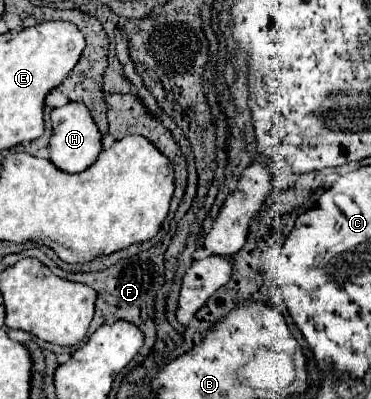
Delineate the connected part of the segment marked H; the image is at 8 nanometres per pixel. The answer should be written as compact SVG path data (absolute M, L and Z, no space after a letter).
M70 102L62 108L54 108L52 126L54 126L54 134L50 138L50 160L64 172L70 172L70 174L84 172L102 154L102 150L104 150L102 134L94 122L94 116L82 102Z

